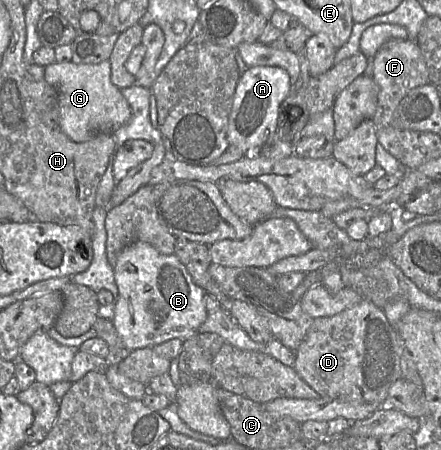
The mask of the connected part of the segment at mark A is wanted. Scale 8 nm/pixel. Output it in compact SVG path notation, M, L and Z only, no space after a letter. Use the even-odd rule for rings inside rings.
M276 66L249 67L241 74L228 117L227 139L247 155L257 155L272 139L278 121L279 107L292 87L288 72Z

